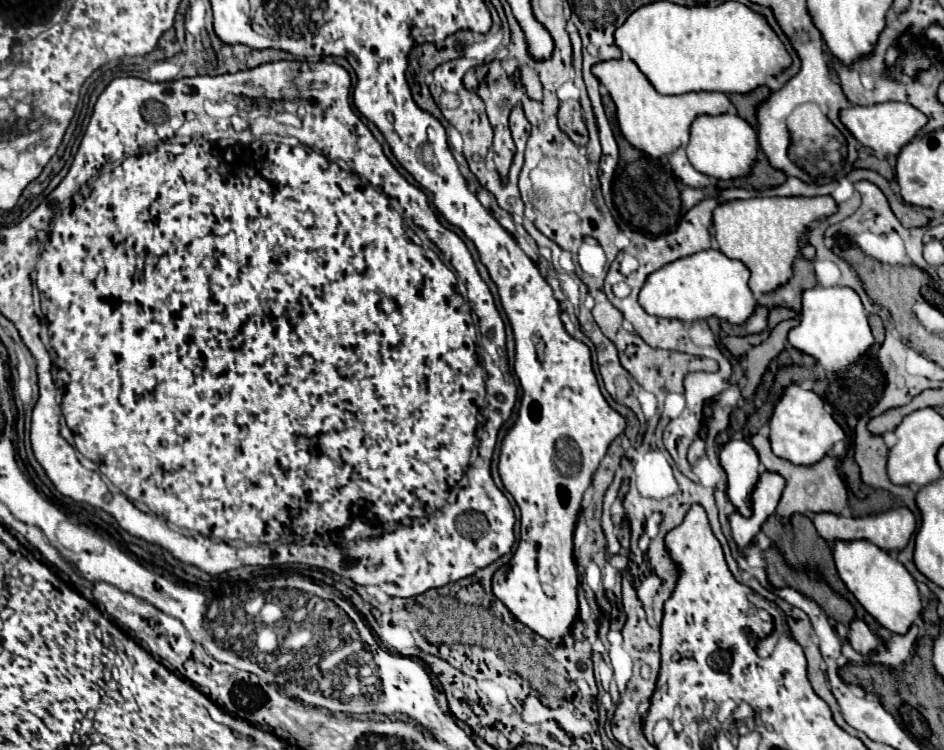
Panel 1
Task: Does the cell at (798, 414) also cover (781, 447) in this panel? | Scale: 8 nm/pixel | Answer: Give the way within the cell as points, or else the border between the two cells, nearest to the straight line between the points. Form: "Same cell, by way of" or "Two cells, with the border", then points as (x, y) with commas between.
Same cell, by way of (781, 426)

